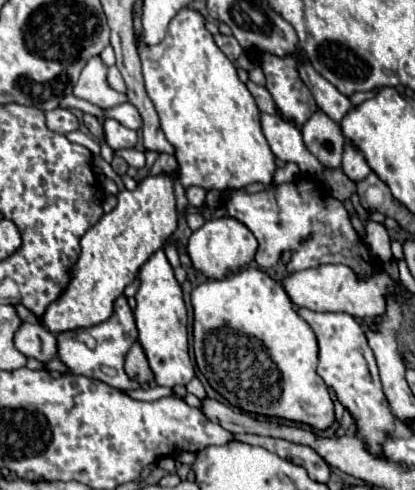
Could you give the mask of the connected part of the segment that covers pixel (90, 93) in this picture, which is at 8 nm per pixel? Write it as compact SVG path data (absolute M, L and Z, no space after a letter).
M92 58L88 60L86 68L82 70L80 74L80 80L76 82L72 94L76 98L82 98L82 100L88 100L100 108L112 108L112 106L118 106L122 102L126 102L124 94L112 90L108 84L106 84L106 66L100 62L100 58Z

